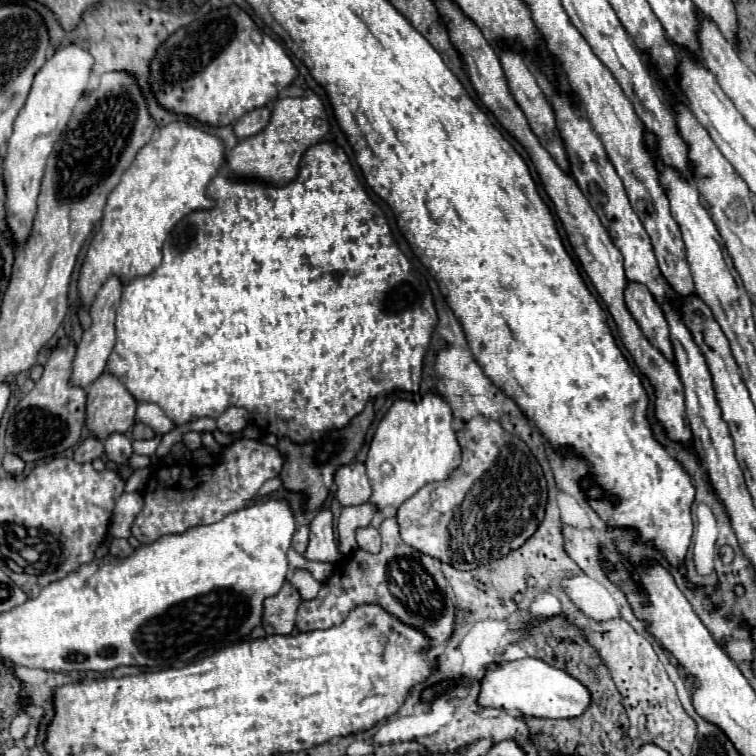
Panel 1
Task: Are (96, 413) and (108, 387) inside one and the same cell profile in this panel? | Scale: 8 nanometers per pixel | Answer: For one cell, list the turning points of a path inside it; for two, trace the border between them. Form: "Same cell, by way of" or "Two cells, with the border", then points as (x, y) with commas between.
Same cell, by way of (99, 399)

